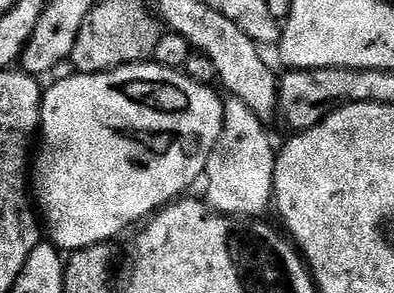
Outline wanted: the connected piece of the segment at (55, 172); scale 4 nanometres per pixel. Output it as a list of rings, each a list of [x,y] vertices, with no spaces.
[[[154,60],[138,62],[135,66],[122,66],[104,74],[71,72],[68,78],[53,83],[51,87],[48,85],[43,91],[43,111],[39,117],[41,141],[38,143],[37,153],[33,158],[33,169],[29,174],[29,182],[33,187],[33,198],[41,211],[42,221],[45,223],[46,237],[63,252],[101,246],[115,240],[111,238],[117,237],[118,234],[125,233],[134,222],[142,223],[144,220],[150,219],[164,206],[176,201],[180,196],[186,195],[190,191],[187,189],[198,178],[200,181],[204,177],[209,156],[221,136],[225,102],[224,99],[219,99],[220,91],[218,89],[216,89],[217,91],[211,89],[215,88],[212,88],[208,83],[193,80],[183,70],[170,70],[159,66]]]

